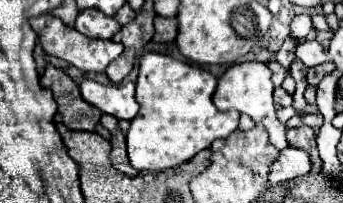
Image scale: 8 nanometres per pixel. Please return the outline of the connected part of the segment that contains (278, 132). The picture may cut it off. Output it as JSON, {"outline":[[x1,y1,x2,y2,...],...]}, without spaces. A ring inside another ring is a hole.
{"outline":[[240,62,230,66,218,80,218,88,214,92,214,104,218,106,218,110,238,110,242,114,248,114,256,124,262,124,268,130,270,142,278,150,282,150,288,146,286,126,276,118,272,92,274,92,272,70,264,62]]}

